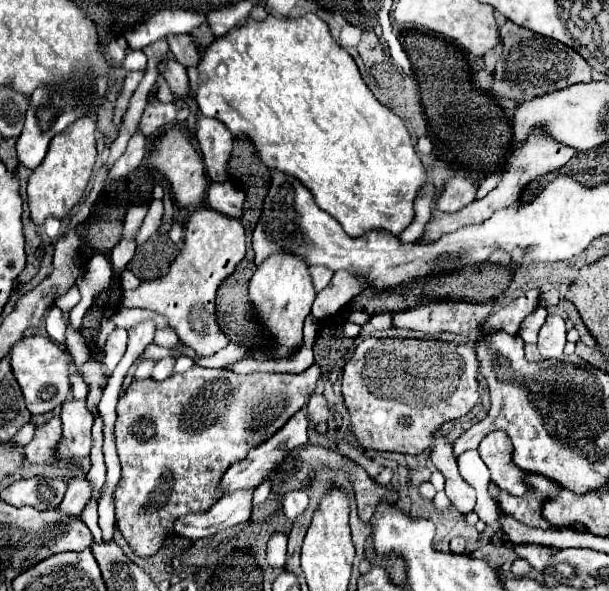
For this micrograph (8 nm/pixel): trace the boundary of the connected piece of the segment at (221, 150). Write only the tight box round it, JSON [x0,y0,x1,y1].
[197,110,233,180]

